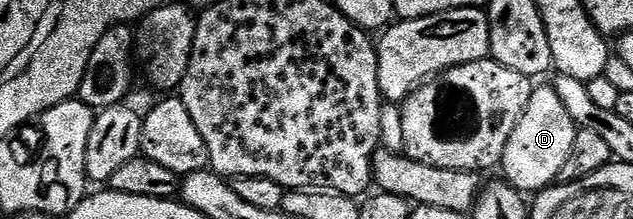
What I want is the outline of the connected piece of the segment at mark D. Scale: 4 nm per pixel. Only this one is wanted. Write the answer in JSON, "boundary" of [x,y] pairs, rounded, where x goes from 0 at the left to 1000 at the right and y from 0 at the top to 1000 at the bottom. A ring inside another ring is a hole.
{"boundary":[[[840,393],[836,479],[823,516],[804,644],[798,662],[791,749],[793,813],[823,881],[850,881],[872,849],[886,790],[886,753],[905,699],[905,626],[910,607],[905,534],[899,534],[886,443],[880,443],[875,393]]]}

